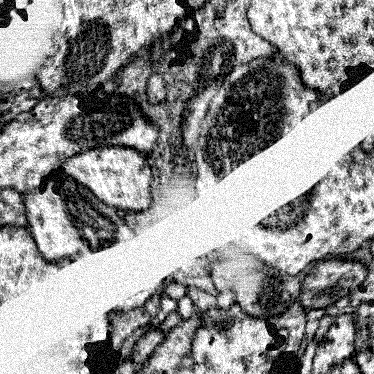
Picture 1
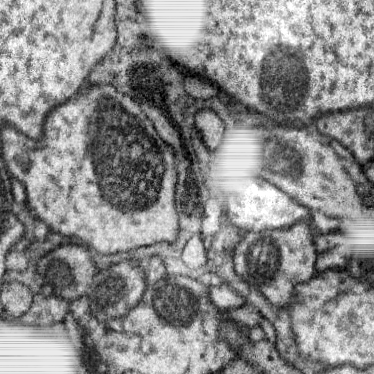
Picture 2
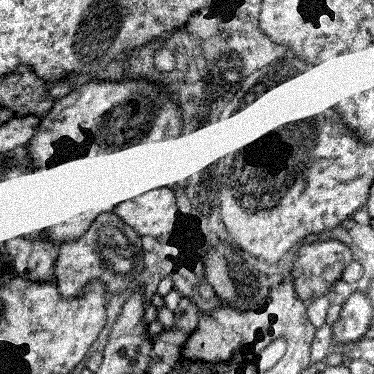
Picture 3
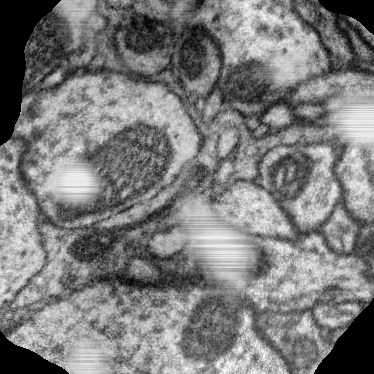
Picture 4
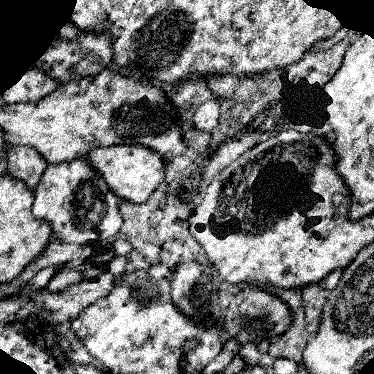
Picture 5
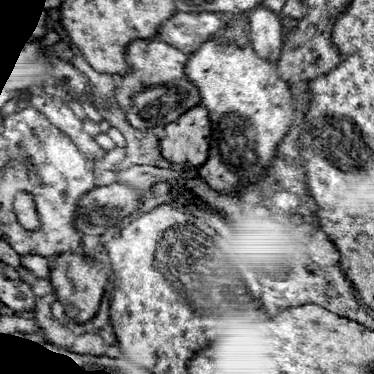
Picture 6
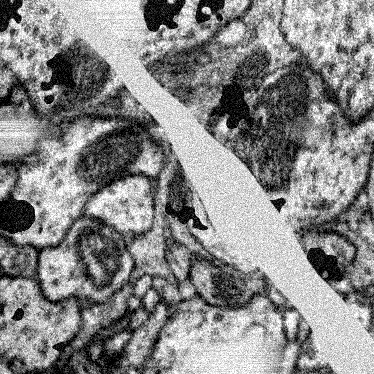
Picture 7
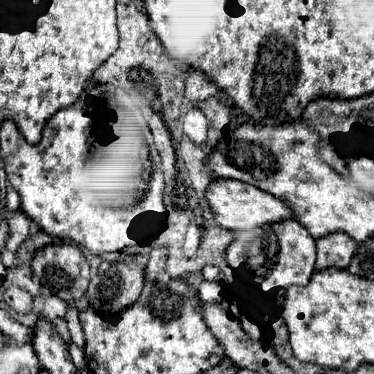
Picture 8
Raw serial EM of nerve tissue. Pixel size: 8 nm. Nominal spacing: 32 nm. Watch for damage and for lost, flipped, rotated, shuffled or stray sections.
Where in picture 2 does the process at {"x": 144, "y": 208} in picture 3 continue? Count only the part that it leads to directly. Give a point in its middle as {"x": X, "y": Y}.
{"x": 251, "y": 204}

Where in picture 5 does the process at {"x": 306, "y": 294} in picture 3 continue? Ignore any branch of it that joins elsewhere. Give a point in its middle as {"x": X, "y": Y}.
{"x": 253, "y": 315}

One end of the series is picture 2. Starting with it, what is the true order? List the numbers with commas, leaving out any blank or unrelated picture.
2, 4, 8, 5, 1, 7, 6, 3

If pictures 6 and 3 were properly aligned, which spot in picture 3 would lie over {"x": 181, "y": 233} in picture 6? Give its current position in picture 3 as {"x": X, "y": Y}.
{"x": 239, "y": 191}

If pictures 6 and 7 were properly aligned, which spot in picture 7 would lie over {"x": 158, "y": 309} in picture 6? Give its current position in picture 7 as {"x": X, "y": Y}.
{"x": 314, "y": 167}

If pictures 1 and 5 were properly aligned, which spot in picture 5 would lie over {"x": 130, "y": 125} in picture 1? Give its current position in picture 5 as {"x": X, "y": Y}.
{"x": 171, "y": 134}

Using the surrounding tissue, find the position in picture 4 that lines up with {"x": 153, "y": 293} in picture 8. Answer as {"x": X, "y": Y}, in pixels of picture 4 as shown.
{"x": 228, "y": 87}

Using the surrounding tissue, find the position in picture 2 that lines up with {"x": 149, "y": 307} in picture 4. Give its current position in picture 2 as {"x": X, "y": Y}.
{"x": 223, "y": 59}

